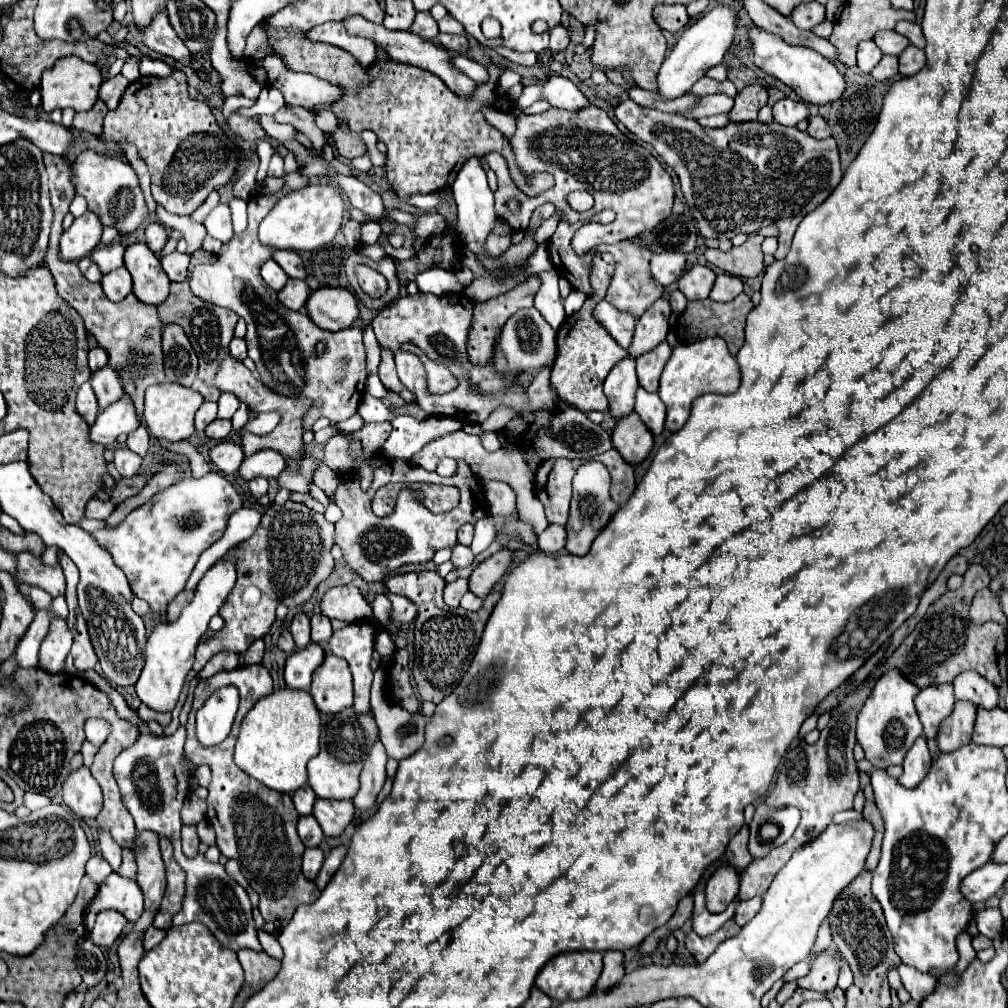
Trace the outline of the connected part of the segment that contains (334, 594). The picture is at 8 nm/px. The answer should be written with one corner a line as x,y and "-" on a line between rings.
353,584
335,586
329,592
325,592
319,608
327,618
345,620
349,624
363,618
373,620
371,606
365,602
361,592

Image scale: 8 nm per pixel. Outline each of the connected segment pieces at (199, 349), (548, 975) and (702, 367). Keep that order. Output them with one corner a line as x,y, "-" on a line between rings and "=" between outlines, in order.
187,280
179,282
179,284
173,282
169,298
163,304
159,304
157,310
159,310
159,318
161,318
163,324
175,322
185,330
185,334
189,336
189,340
193,344
193,350
199,356
199,380
203,380
205,384
211,384
213,378
215,378
217,366
221,366
223,358
229,356
227,346
233,338
233,330
235,330
235,324
237,324
239,316
233,310
219,308
219,306
213,306
213,304
207,304
207,302
195,298
189,290
=
565,952
543,966
535,986
559,1002
581,1000
593,992
601,970
601,952
=
703,338
699,342
691,344
679,344
673,348
673,354
661,374
661,386
659,386
659,398
667,406
667,422
665,428
669,432
677,432
683,428
691,414
691,402
707,392
717,392
717,394
729,394
735,392
741,384
741,370
737,360
729,354
727,344
723,338

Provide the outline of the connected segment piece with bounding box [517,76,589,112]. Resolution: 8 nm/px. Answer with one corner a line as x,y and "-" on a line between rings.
551,76
543,84
525,86
517,102
527,108
537,100
547,100
555,108
565,108
571,112
589,104
589,100
583,96
583,92
569,78
563,78
563,76

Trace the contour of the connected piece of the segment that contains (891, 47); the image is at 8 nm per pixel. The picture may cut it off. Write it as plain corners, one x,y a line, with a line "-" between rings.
881,30
873,36
873,40
883,54
891,54
891,56
899,56
909,46
909,40
897,34
895,30

